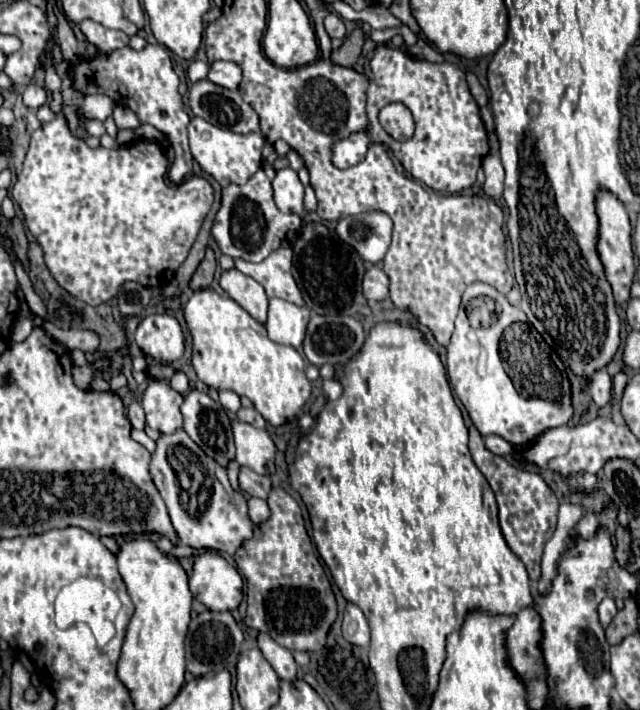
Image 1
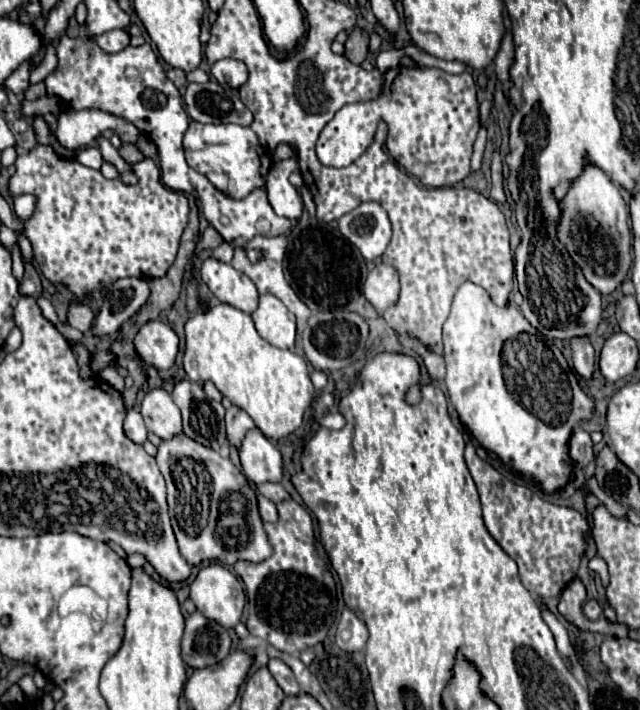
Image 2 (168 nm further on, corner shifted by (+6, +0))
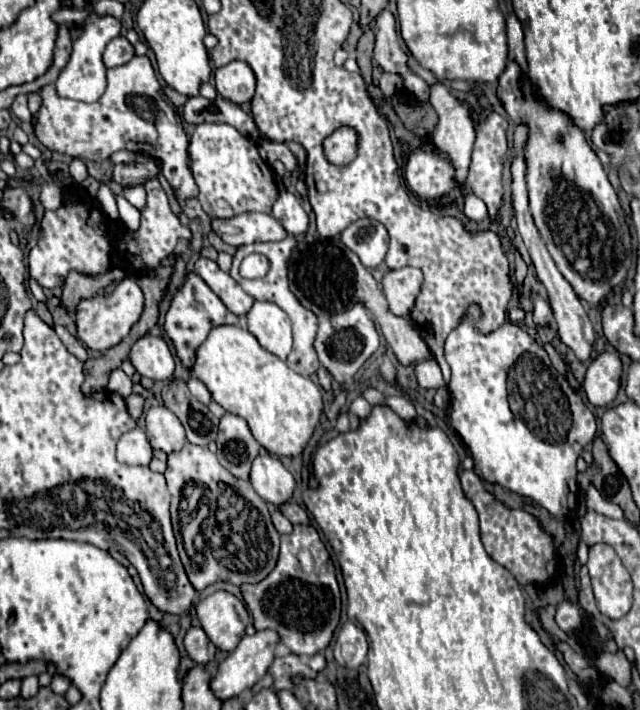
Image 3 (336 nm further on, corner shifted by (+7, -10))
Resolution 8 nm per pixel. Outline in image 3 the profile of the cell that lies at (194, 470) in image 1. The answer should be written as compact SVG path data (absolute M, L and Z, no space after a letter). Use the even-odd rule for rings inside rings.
M185 444L179 452L171 452L167 456L165 480L171 492L171 522L177 538L179 556L187 570L189 582L195 586L195 590L203 590L205 586L219 580L231 582L235 586L241 586L245 582L253 584L265 578L273 570L279 556L279 532L271 524L267 504L261 498L257 498L249 482L237 480L229 470L225 470L209 448ZM223 494L227 494L225 500L219 500L219 496ZM235 504L237 508L233 508ZM225 510L231 512L229 518L223 516Z

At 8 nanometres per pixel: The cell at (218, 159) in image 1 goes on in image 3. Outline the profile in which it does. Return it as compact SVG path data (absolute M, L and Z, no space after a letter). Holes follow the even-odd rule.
M201 124L193 130L189 142L191 172L199 186L199 202L211 218L231 218L241 212L271 212L277 200L277 182L273 170L255 148L255 142L241 136L233 126Z

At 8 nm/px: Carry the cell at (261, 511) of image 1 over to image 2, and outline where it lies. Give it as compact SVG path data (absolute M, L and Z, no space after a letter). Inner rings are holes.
M258 494L258 506L260 506L260 516L264 522L276 522L278 520L276 504L270 502L268 498L264 498L262 494Z

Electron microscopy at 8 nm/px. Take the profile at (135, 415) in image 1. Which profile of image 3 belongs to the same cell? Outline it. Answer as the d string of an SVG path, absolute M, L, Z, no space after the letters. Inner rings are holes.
M133 428L131 432L123 434L117 444L117 460L131 464L131 466L147 466L153 458L151 444L141 428Z

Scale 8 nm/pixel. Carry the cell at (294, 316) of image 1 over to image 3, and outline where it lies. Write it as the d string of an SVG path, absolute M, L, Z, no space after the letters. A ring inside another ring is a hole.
M255 302L247 314L247 328L265 350L281 360L291 352L291 322L277 304Z

